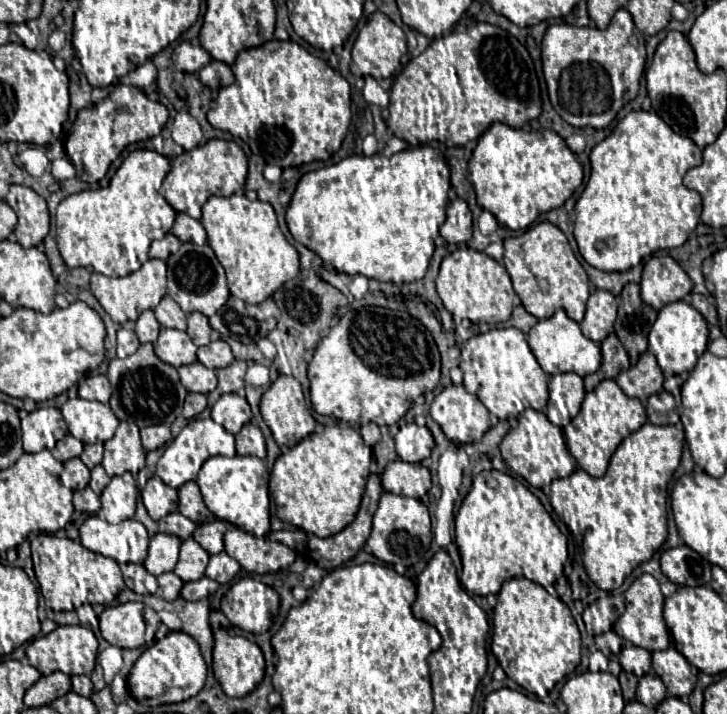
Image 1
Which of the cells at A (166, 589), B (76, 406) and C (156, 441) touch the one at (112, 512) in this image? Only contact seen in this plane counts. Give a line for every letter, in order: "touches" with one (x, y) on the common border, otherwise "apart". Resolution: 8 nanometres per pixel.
A: apart
B: apart
C: apart

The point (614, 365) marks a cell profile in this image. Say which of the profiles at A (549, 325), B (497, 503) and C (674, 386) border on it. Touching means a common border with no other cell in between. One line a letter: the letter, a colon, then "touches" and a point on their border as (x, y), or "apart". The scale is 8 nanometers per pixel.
A: touches (600, 362)
B: apart
C: apart

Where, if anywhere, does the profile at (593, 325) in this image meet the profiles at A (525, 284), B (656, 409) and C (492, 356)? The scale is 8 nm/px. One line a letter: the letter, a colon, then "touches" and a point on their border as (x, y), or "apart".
A: touches (585, 305)
B: apart
C: apart

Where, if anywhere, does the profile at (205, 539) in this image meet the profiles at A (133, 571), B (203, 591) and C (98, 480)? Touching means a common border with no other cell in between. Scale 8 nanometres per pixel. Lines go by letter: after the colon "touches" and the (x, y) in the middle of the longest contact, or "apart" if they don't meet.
A: apart
B: apart
C: apart

